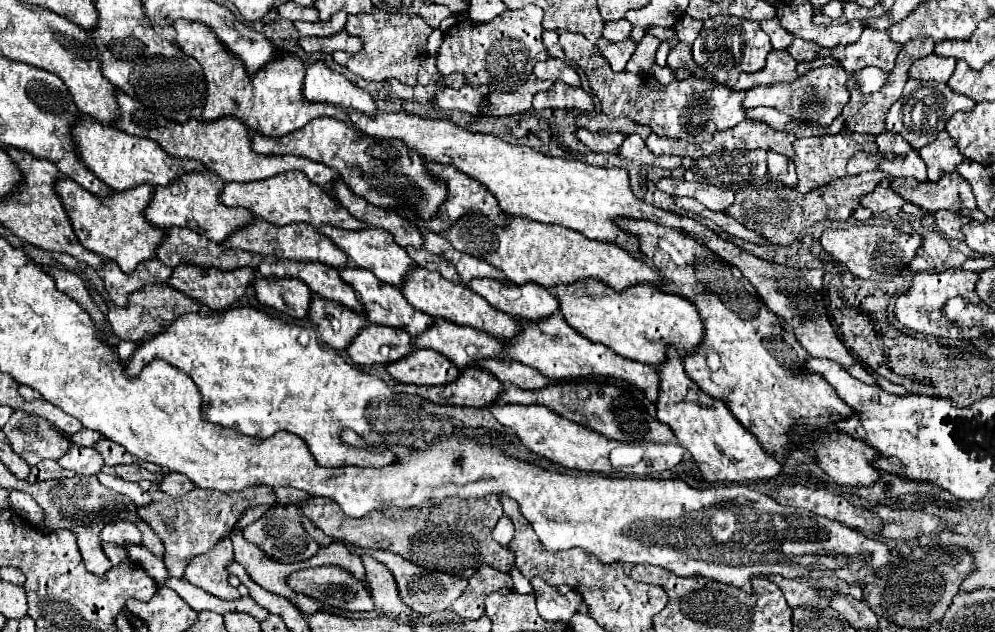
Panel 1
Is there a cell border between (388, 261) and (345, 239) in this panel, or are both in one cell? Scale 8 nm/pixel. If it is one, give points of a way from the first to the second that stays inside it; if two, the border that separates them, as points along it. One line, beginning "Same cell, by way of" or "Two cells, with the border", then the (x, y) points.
Same cell, by way of (387, 256), (378, 253)

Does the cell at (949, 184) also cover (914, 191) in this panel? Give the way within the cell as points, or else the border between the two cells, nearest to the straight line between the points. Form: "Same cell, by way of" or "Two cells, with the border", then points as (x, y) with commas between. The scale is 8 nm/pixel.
Same cell, by way of (949, 189)

